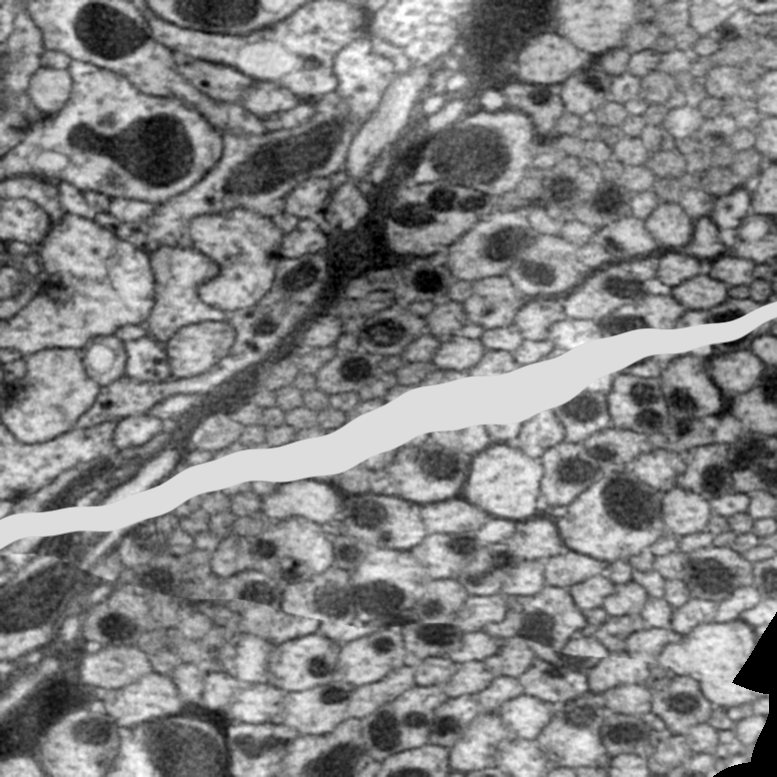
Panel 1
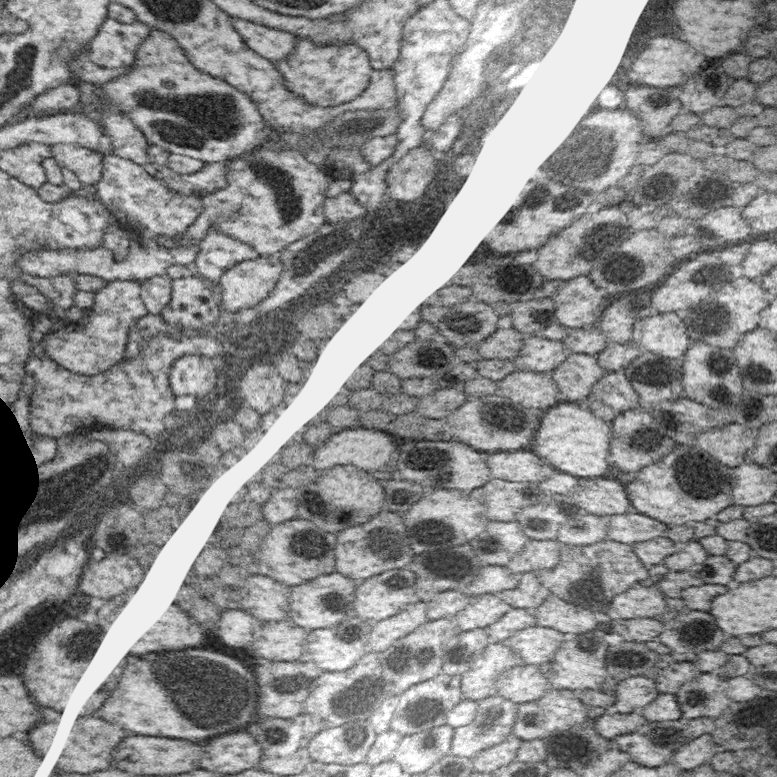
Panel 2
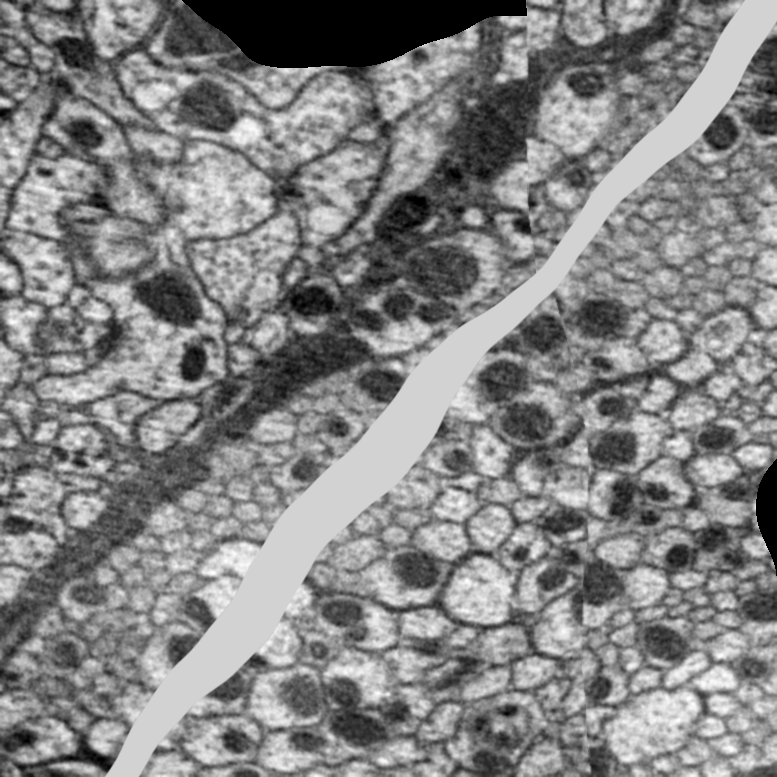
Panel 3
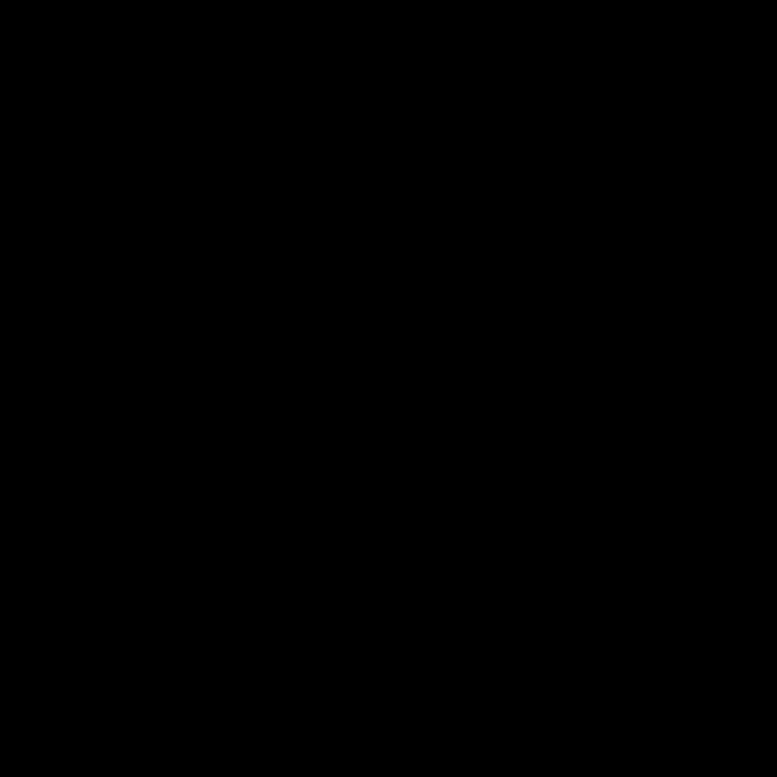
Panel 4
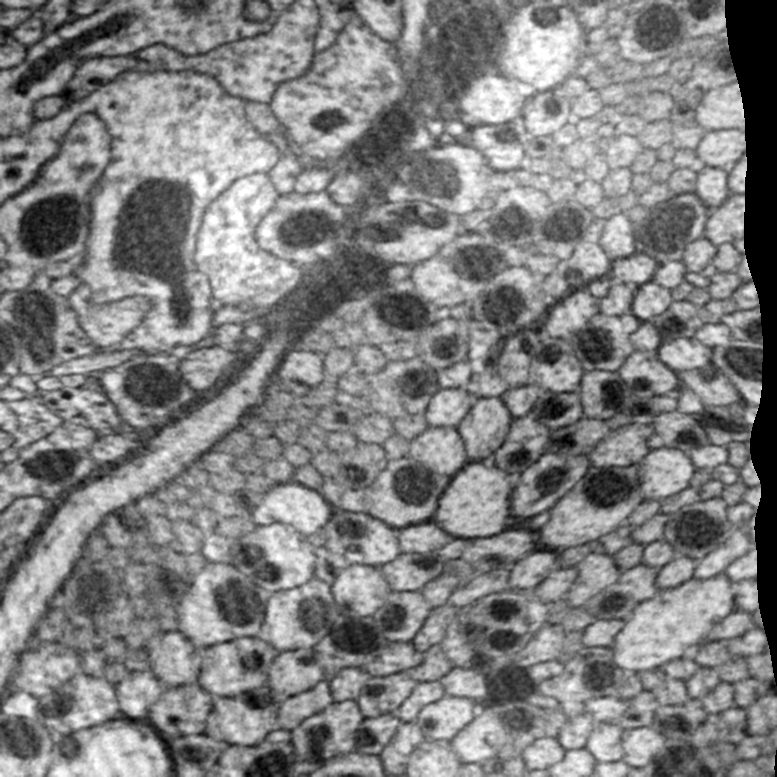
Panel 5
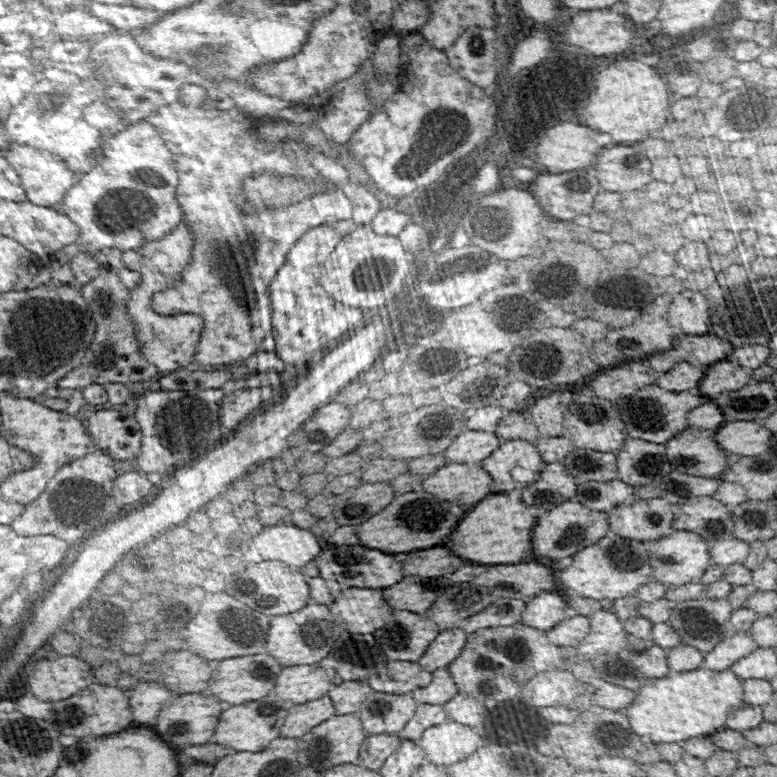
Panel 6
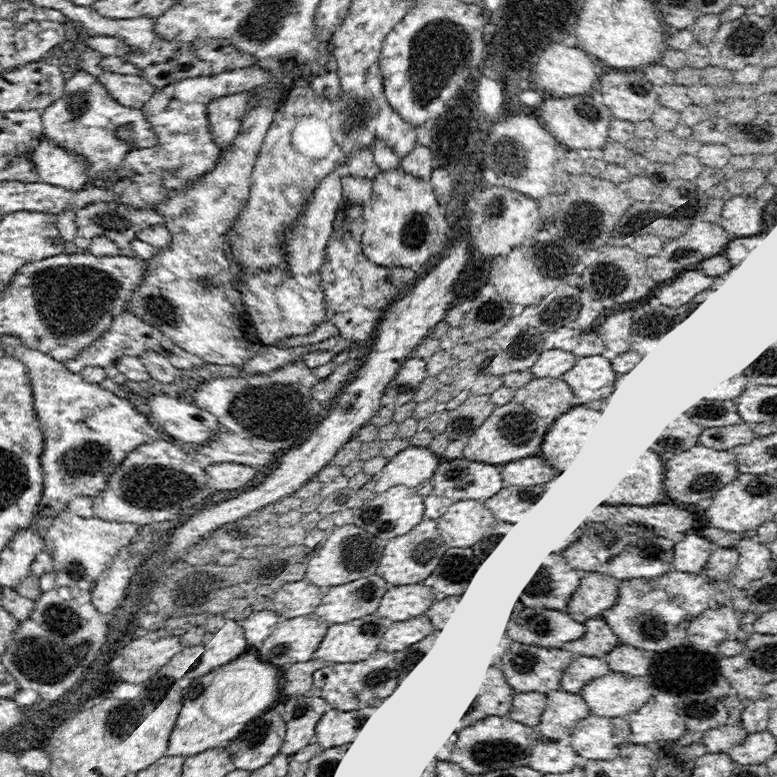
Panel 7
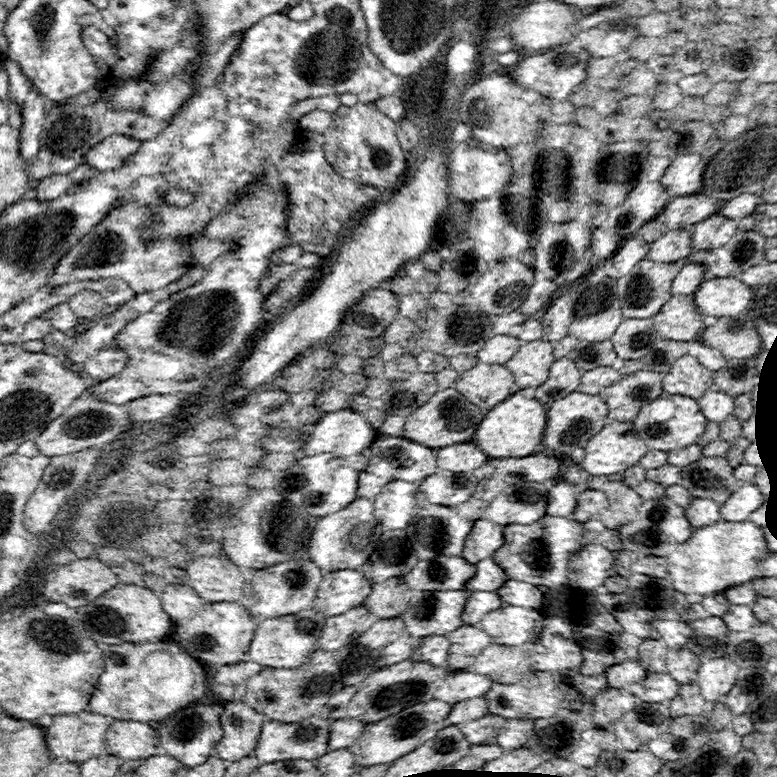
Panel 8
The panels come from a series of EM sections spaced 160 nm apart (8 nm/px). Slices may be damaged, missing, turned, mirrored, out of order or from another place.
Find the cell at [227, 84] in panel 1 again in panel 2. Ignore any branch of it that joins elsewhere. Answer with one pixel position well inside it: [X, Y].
[276, 46]

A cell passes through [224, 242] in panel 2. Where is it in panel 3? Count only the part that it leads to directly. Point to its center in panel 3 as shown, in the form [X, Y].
[120, 413]

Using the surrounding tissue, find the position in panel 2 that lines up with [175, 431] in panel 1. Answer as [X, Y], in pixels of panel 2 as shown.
[220, 378]

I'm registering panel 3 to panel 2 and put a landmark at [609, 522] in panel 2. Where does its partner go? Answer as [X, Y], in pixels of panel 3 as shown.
[509, 669]

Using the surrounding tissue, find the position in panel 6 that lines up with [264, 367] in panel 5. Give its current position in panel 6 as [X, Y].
[287, 417]

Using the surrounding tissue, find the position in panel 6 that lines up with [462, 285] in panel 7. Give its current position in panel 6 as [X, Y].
[411, 328]

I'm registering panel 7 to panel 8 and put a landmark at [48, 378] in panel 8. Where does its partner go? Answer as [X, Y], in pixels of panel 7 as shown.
[112, 427]

